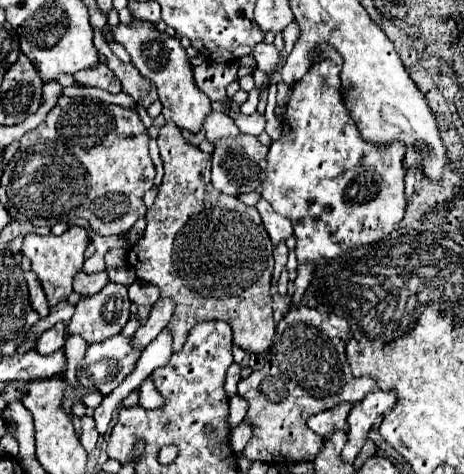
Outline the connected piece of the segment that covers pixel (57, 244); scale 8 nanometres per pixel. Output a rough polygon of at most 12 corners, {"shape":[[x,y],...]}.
{"shape":[[87,230],[25,236],[23,256],[49,306],[67,300],[83,268]]}

